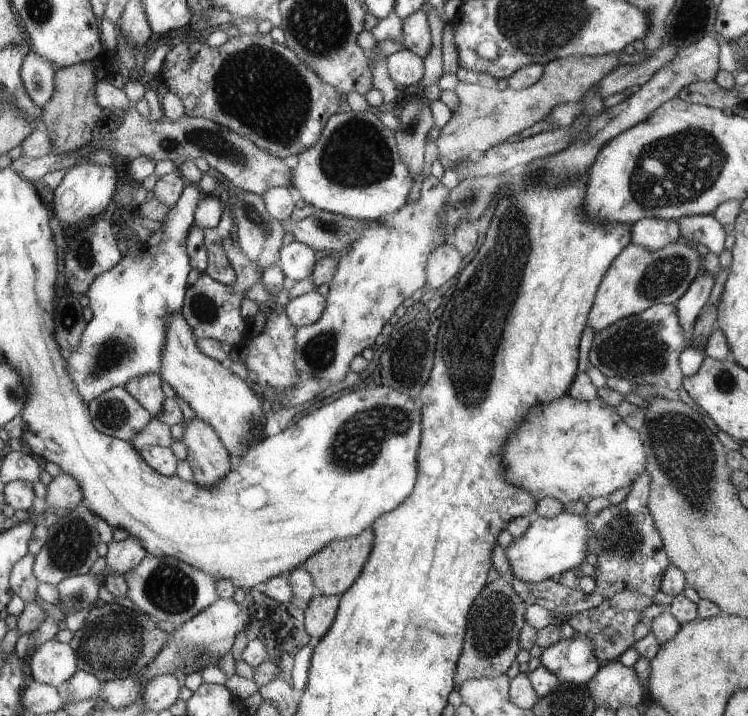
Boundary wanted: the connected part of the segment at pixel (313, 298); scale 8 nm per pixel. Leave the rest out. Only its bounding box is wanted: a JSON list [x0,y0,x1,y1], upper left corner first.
[284,290,325,327]

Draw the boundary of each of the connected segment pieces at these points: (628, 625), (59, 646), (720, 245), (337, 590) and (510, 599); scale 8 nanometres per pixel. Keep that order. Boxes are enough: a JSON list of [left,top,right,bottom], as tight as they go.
[[565,606,643,663],[28,638,79,687],[677,214,731,255],[304,529,377,595],[456,577,527,684]]

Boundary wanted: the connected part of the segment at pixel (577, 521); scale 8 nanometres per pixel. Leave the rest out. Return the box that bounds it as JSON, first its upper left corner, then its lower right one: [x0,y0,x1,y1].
[505,511,593,584]

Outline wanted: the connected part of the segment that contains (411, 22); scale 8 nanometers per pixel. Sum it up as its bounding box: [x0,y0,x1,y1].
[402,10,432,59]

